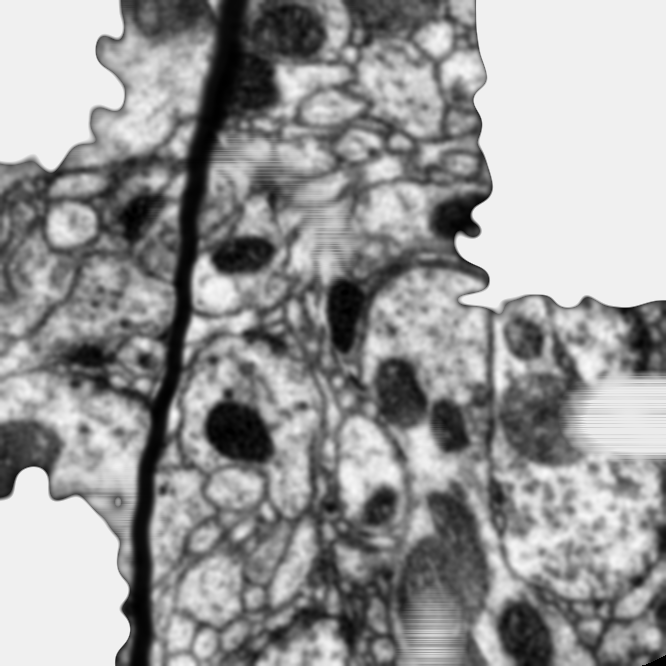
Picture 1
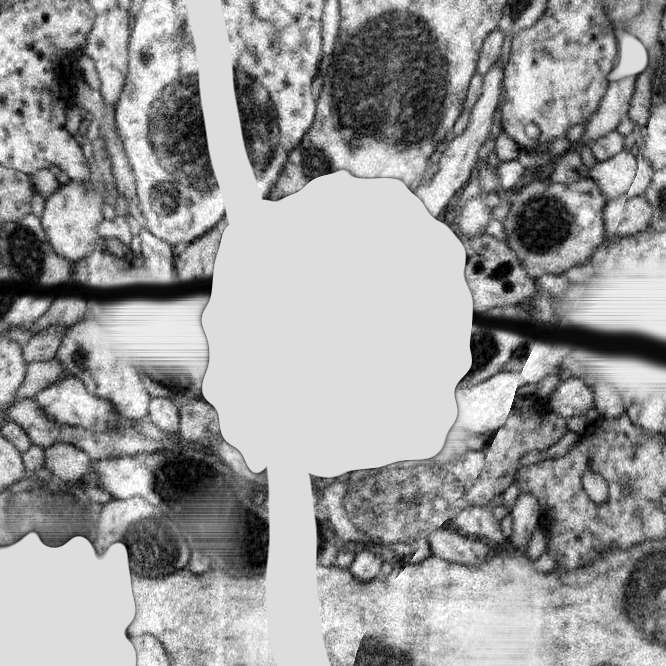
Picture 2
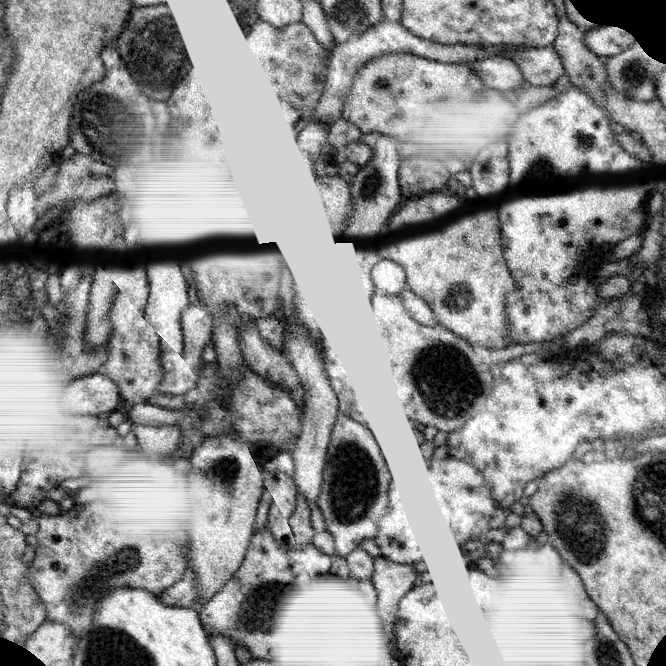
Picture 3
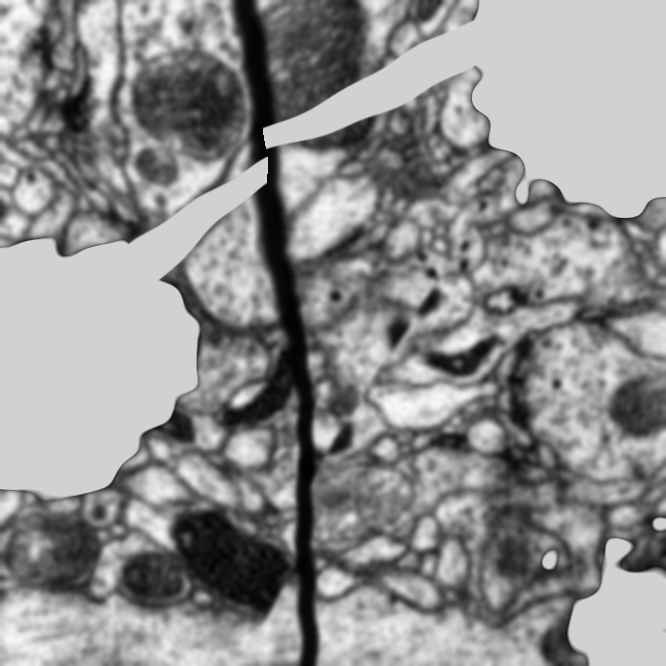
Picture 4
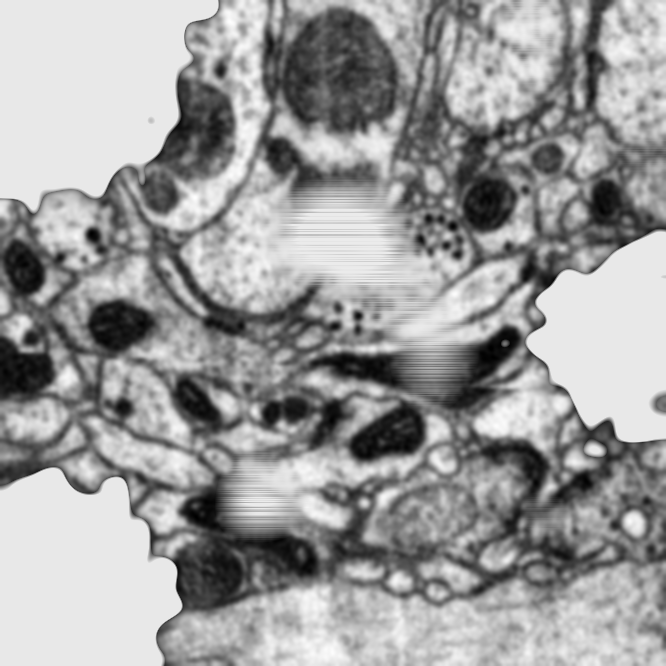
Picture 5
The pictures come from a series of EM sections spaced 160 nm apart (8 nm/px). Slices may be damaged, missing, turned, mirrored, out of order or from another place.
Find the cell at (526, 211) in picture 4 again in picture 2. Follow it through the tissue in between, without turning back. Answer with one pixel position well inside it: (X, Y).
(636, 215)

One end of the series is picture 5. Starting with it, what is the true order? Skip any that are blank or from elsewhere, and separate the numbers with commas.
5, 2, 4, 1, 3

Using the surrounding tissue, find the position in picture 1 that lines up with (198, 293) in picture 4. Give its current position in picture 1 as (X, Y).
(451, 281)

